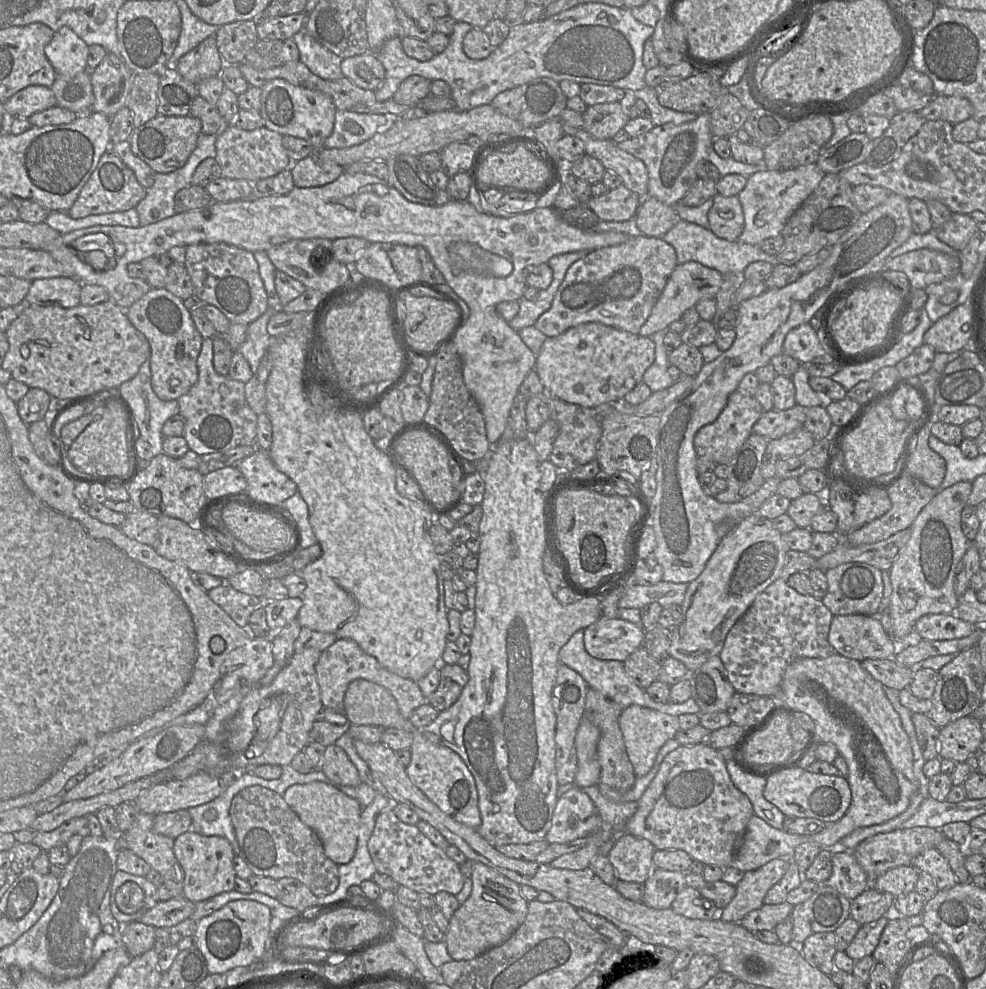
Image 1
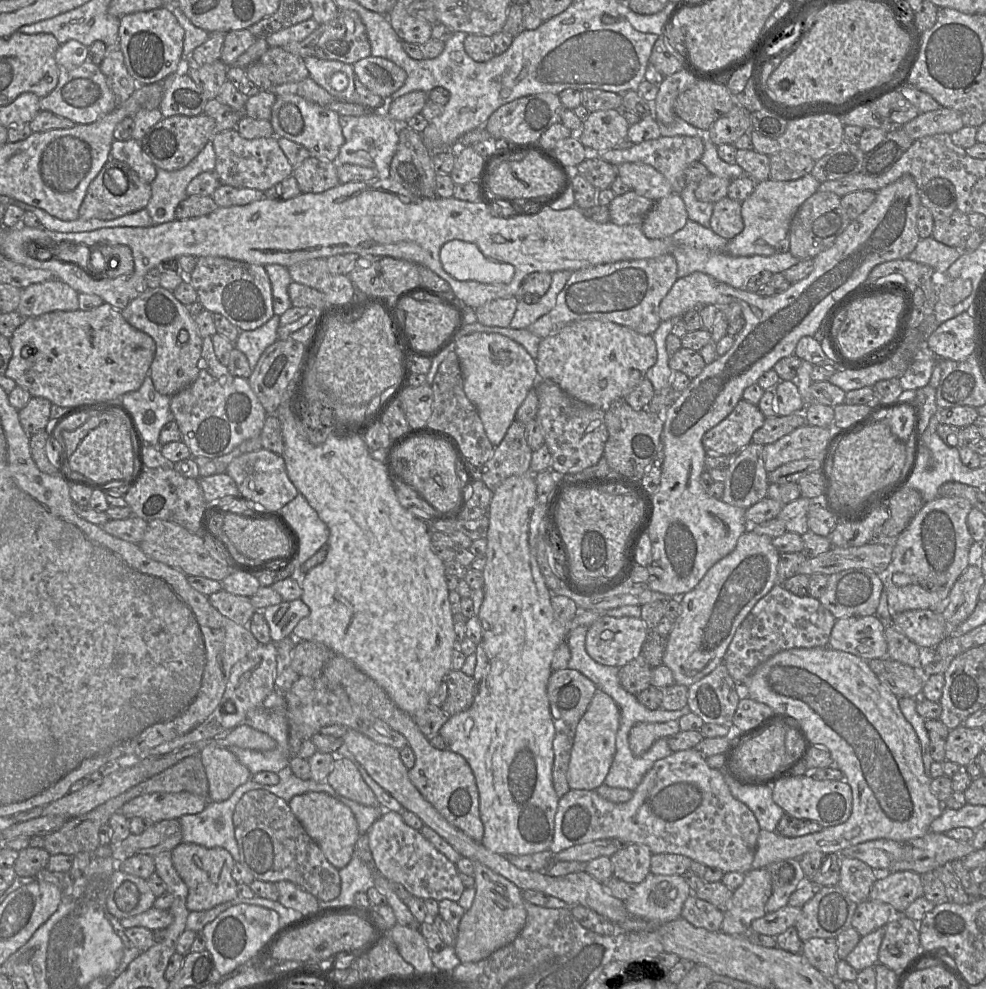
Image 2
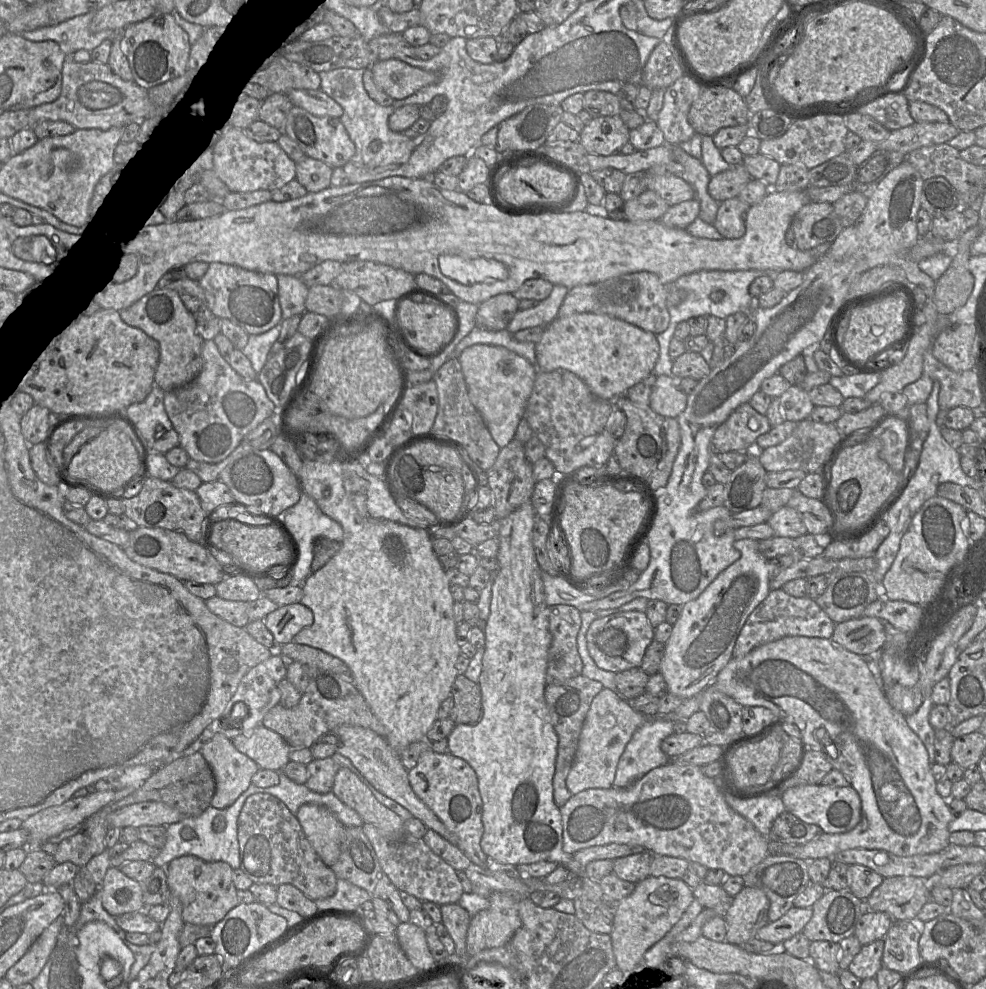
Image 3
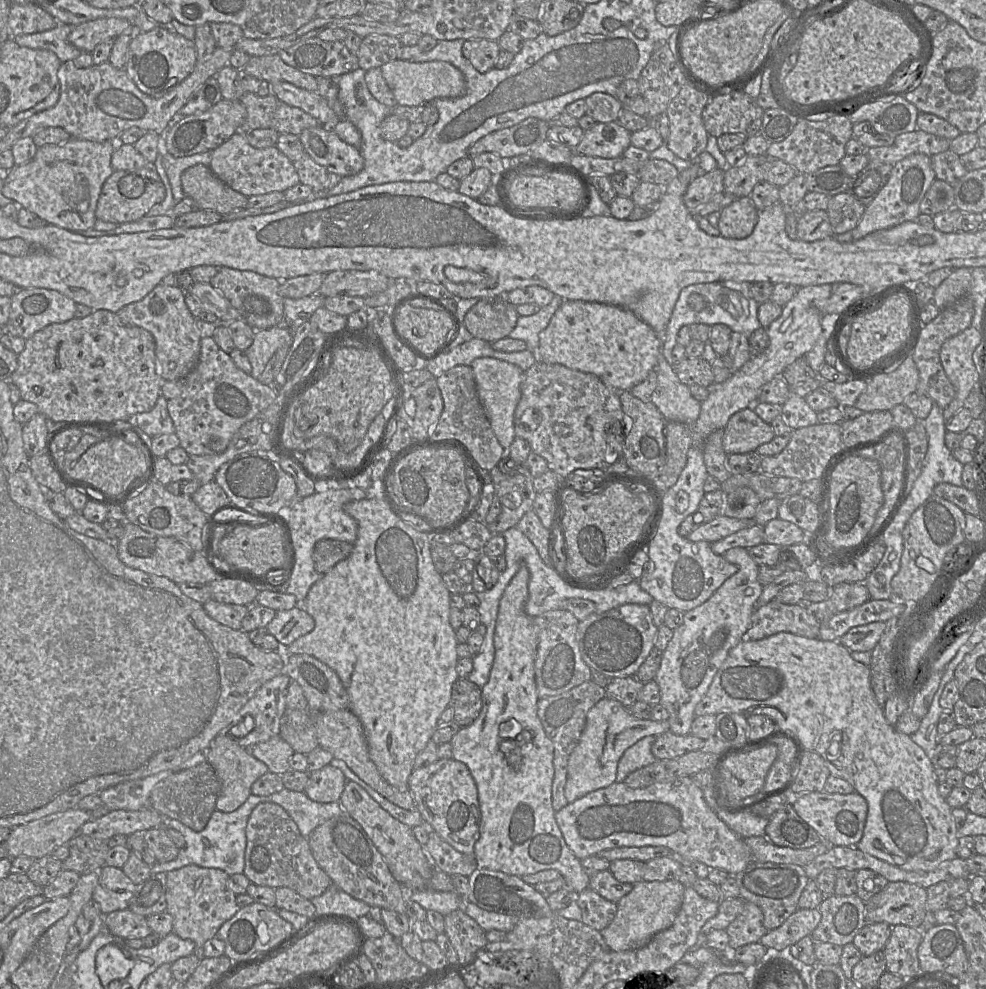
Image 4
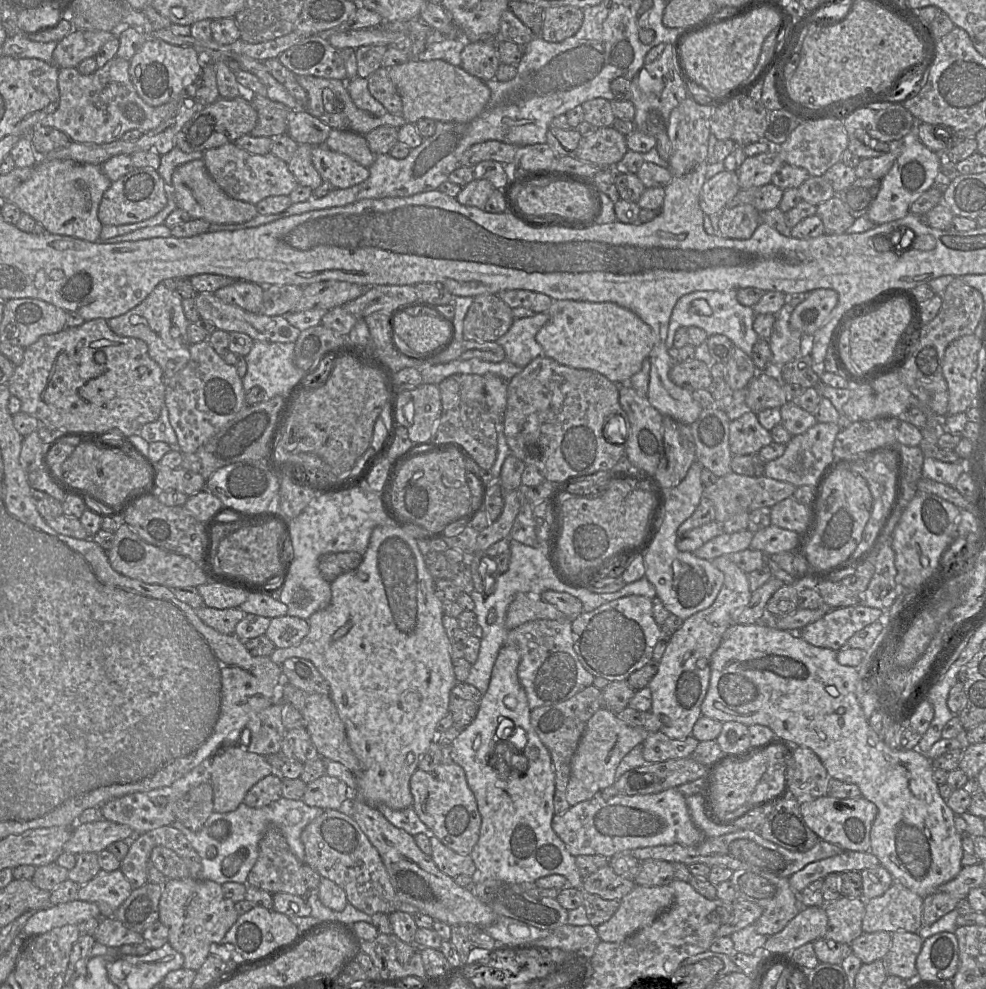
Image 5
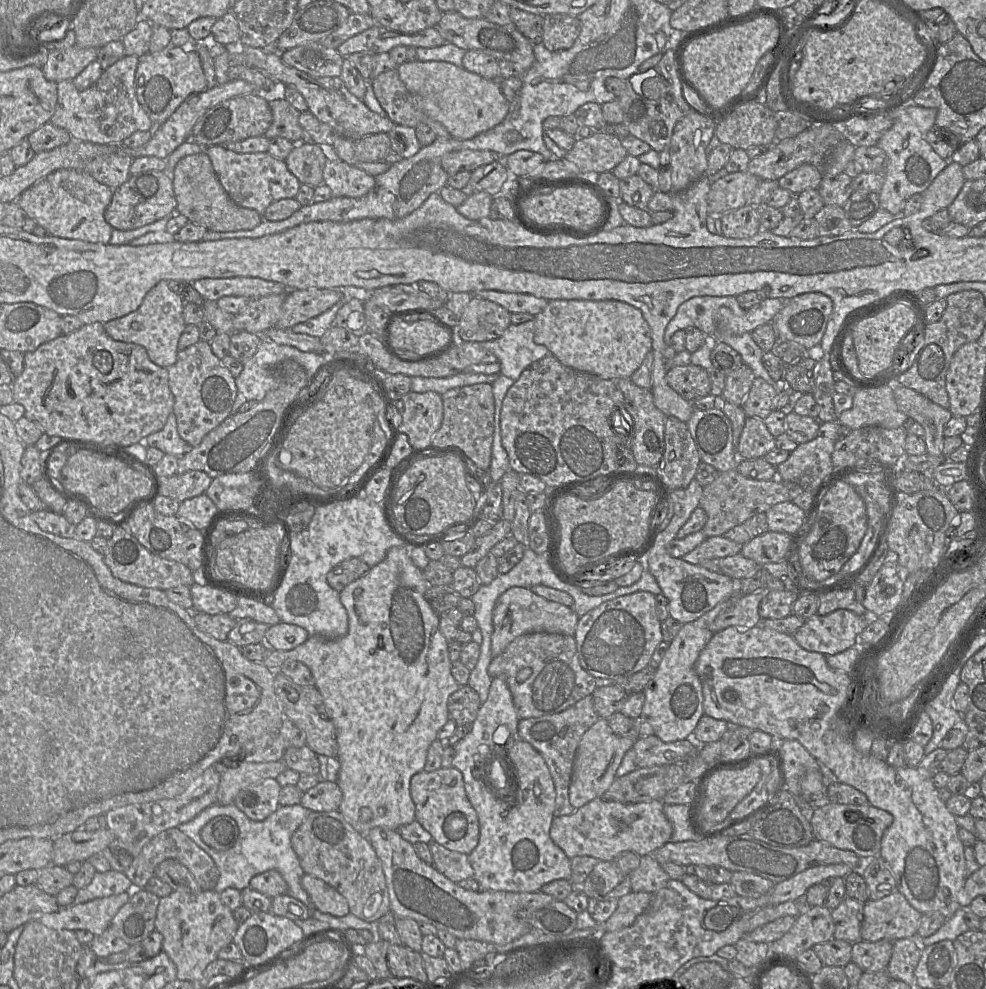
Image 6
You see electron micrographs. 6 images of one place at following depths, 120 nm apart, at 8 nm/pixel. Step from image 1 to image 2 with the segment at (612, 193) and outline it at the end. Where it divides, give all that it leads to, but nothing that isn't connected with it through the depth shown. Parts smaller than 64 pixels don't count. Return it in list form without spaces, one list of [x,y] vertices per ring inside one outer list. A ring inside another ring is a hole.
[[[633,190],[615,196],[608,205],[609,222],[616,225],[640,225],[654,203],[654,201],[638,195]]]

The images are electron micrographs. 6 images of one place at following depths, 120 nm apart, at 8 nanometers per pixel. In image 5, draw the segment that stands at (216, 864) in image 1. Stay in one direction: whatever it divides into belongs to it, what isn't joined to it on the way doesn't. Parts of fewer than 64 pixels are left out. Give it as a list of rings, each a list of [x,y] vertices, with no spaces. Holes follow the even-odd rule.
[[[168,879],[159,902],[159,921],[169,929],[169,944],[184,956],[184,968],[198,971],[210,955],[212,943],[222,942],[239,917],[235,903],[224,896],[222,885],[208,879]]]

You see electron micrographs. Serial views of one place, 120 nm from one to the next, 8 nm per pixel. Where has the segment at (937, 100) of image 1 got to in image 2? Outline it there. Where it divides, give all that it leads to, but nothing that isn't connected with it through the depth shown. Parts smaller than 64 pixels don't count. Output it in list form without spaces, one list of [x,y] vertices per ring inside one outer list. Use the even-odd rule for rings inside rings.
[[[940,107],[920,113],[903,125],[904,131],[913,140],[939,133],[952,134],[964,126],[961,116],[953,109]]]

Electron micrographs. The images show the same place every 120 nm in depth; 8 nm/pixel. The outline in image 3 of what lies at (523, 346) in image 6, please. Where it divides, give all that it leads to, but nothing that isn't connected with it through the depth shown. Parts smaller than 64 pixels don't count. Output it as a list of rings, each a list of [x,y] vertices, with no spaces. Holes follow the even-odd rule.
[[[554,285],[550,295],[535,307],[519,310],[514,314],[507,326],[509,333],[532,327],[547,327],[558,316],[558,311],[565,299],[568,288],[563,285]]]

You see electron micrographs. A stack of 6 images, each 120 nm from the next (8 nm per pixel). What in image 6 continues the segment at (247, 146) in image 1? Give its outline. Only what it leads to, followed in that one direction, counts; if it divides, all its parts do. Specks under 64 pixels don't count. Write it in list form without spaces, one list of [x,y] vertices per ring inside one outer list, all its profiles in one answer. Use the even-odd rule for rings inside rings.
[[[223,146],[204,147],[219,182],[228,196],[239,206],[256,210],[262,217],[267,207],[278,200],[295,198],[301,183],[287,168],[285,160],[279,160],[268,152],[236,153]]]

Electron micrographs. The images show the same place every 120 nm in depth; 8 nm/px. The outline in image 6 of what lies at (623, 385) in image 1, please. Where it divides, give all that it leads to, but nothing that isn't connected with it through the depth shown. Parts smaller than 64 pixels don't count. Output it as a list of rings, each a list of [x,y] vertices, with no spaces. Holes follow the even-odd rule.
[[[549,300],[546,307],[534,316],[534,324],[533,340],[536,344],[544,345],[566,367],[601,379],[630,379],[652,349],[651,329],[641,311],[622,301]]]

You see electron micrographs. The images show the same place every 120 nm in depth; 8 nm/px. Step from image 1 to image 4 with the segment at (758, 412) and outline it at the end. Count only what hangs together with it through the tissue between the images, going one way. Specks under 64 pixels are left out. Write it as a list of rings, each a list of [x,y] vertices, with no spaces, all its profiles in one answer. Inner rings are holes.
[[[747,407],[733,414],[724,427],[722,445],[729,454],[744,454],[770,442],[775,437],[771,424]]]

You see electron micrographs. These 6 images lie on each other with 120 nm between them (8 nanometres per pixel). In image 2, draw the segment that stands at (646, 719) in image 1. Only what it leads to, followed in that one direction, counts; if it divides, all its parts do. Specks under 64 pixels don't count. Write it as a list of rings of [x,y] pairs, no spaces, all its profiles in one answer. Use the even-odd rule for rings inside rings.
[[[678,721],[637,723],[628,735],[629,748],[636,757],[645,753],[660,738],[669,738],[680,731]]]

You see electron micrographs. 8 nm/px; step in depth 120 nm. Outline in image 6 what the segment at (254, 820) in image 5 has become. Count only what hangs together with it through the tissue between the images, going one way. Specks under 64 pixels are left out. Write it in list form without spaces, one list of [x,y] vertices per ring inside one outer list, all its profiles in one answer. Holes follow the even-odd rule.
[[[233,803],[226,806],[213,804],[189,822],[179,825],[178,828],[204,850],[218,867],[220,876],[214,889],[217,893],[220,894],[227,888],[236,888],[242,891],[250,886],[250,881],[254,876],[268,870],[277,870],[288,884],[286,894],[299,899],[308,907],[311,906],[311,901],[301,884],[301,879],[305,873],[300,865],[297,854],[292,848],[291,837],[310,814],[311,811],[304,808],[301,804],[280,806],[265,820],[253,821]],[[221,815],[231,817],[237,823],[239,830],[235,845],[225,851],[218,851],[208,846],[203,842],[200,835],[201,830],[210,820]],[[282,817],[288,818],[285,825],[281,825],[280,823]]]

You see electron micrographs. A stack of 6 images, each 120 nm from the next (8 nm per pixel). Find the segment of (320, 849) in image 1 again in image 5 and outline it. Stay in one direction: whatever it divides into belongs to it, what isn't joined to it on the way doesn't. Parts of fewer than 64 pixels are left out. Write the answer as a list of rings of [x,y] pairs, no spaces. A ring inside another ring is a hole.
[[[268,826],[264,837],[259,843],[259,856],[249,872],[247,884],[272,894],[285,892],[302,897],[307,891],[317,891],[321,877],[309,865],[300,862],[296,858],[290,851],[284,835],[277,827]]]

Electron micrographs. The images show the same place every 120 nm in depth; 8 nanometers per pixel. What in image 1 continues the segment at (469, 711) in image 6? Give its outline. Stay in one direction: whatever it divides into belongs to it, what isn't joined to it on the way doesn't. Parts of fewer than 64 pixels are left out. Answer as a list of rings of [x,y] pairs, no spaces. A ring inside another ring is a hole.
[[[458,663],[440,664],[438,687],[427,702],[439,712],[448,709],[456,702],[467,681],[467,671]]]

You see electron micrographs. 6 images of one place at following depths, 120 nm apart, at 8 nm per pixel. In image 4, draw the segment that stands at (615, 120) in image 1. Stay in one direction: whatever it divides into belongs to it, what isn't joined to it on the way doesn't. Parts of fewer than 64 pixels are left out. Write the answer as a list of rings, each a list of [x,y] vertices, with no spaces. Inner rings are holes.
[[[617,121],[596,122],[592,128],[584,131],[575,153],[605,159],[617,158],[630,146],[630,135],[631,132]]]

